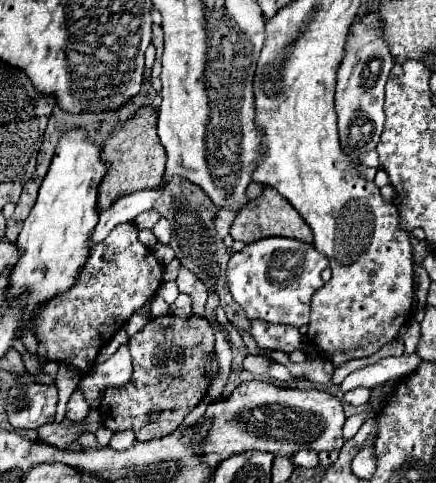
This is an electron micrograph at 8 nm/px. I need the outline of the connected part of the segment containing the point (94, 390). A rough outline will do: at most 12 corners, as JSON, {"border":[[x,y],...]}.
{"border":[[129,347],[95,365],[79,383],[87,403],[131,379]]}

